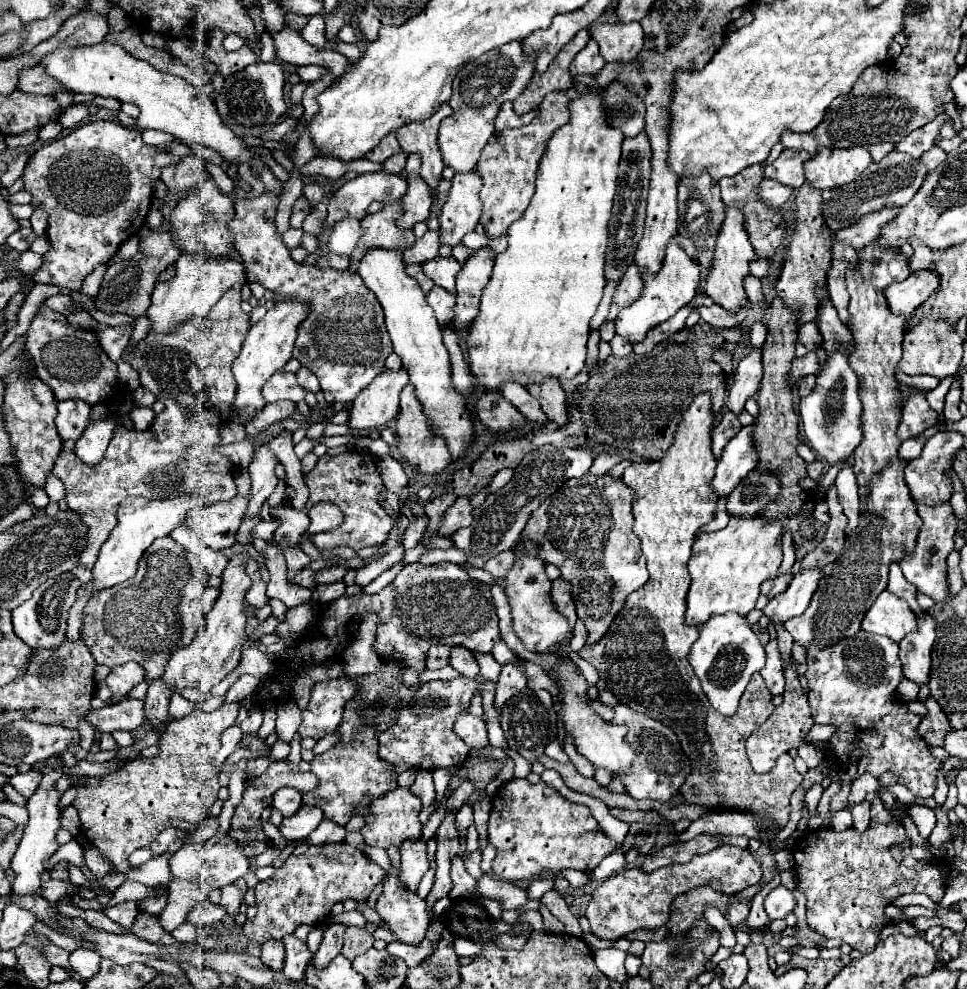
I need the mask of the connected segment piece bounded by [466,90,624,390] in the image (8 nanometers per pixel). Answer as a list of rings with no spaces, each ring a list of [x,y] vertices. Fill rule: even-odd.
[[[602,90],[582,92],[578,98],[570,100],[568,110],[568,124],[552,134],[546,152],[540,158],[532,202],[522,218],[510,226],[508,250],[496,256],[492,278],[482,292],[480,314],[466,338],[470,368],[480,378],[480,384],[490,390],[498,390],[498,386],[506,380],[526,386],[548,376],[574,378],[584,368],[590,318],[594,316],[606,286],[604,264],[608,222],[612,218],[624,134],[616,126],[610,126]]]

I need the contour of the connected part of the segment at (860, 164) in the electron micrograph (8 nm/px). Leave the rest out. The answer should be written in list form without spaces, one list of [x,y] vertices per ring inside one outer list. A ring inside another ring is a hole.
[[[866,146],[854,148],[822,148],[810,160],[806,160],[806,180],[816,188],[836,188],[856,180],[872,162]]]

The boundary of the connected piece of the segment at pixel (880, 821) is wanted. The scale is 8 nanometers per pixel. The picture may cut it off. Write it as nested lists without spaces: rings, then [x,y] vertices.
[[[880,798],[872,800],[872,822],[866,832],[856,832],[848,828],[844,832],[836,832],[834,828],[826,828],[810,834],[794,848],[794,866],[796,866],[796,882],[798,888],[806,894],[806,920],[808,926],[824,934],[826,938],[838,938],[862,954],[874,950],[878,942],[878,932],[884,926],[884,906],[890,904],[892,898],[917,892],[928,894],[929,898],[939,903],[946,890],[946,880],[942,876],[942,866],[936,862],[918,862],[910,854],[910,838],[900,822],[892,820],[892,814],[884,808]]]

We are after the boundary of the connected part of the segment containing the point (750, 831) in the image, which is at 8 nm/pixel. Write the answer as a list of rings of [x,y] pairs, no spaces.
[[[710,812],[694,822],[690,822],[690,826],[676,834],[676,840],[692,840],[694,836],[702,834],[702,832],[710,832],[710,834],[736,834],[736,836],[746,836],[746,838],[758,838],[760,832],[760,824],[756,822],[756,818],[752,814],[738,814],[738,812]]]

